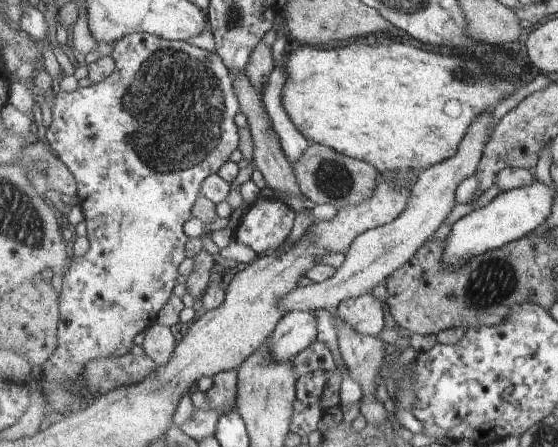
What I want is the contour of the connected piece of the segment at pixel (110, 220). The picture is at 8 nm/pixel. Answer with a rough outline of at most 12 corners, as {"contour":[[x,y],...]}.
{"contour":[[134,33],[46,138],[89,250],[60,293],[53,410],[87,404],[180,278],[240,147],[229,66]]}

